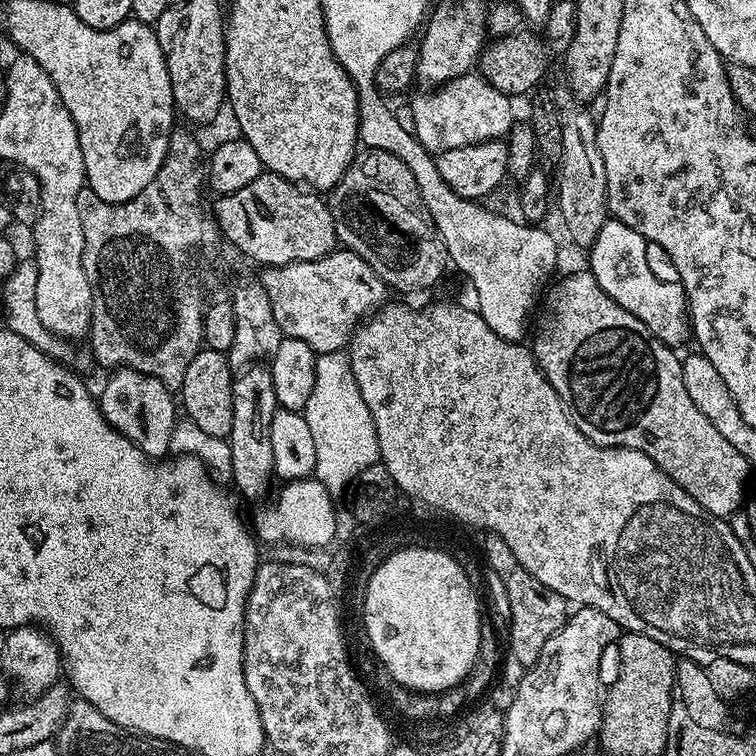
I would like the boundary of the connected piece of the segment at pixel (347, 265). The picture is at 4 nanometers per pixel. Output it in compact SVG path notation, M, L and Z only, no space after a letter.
M333 250L330 255L310 262L290 262L277 268L265 267L261 272L264 273L259 273L259 282L266 290L266 298L270 298L274 319L278 321L284 335L298 338L298 342L306 342L306 346L310 346L317 354L345 351L362 321L373 312L383 309L390 295L390 289L382 277L361 256L347 250Z

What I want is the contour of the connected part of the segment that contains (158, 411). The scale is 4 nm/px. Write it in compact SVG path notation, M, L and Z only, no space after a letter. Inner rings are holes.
M118 368L98 392L100 413L115 432L120 432L134 444L142 454L153 458L164 458L170 452L170 438L178 421L178 400L173 389L167 388L158 378L142 374L138 370Z

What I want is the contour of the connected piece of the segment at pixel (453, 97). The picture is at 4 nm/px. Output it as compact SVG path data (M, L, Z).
M483 75L459 76L448 84L441 84L439 88L420 90L410 101L414 133L418 142L433 154L498 140L507 137L513 126L512 104L510 97L488 83Z

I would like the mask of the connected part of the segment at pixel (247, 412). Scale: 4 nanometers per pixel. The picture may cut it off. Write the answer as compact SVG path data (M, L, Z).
M263 363L243 369L232 381L234 422L227 442L232 462L231 483L244 496L264 496L274 481L274 449L270 442L270 422L277 410L272 369Z

